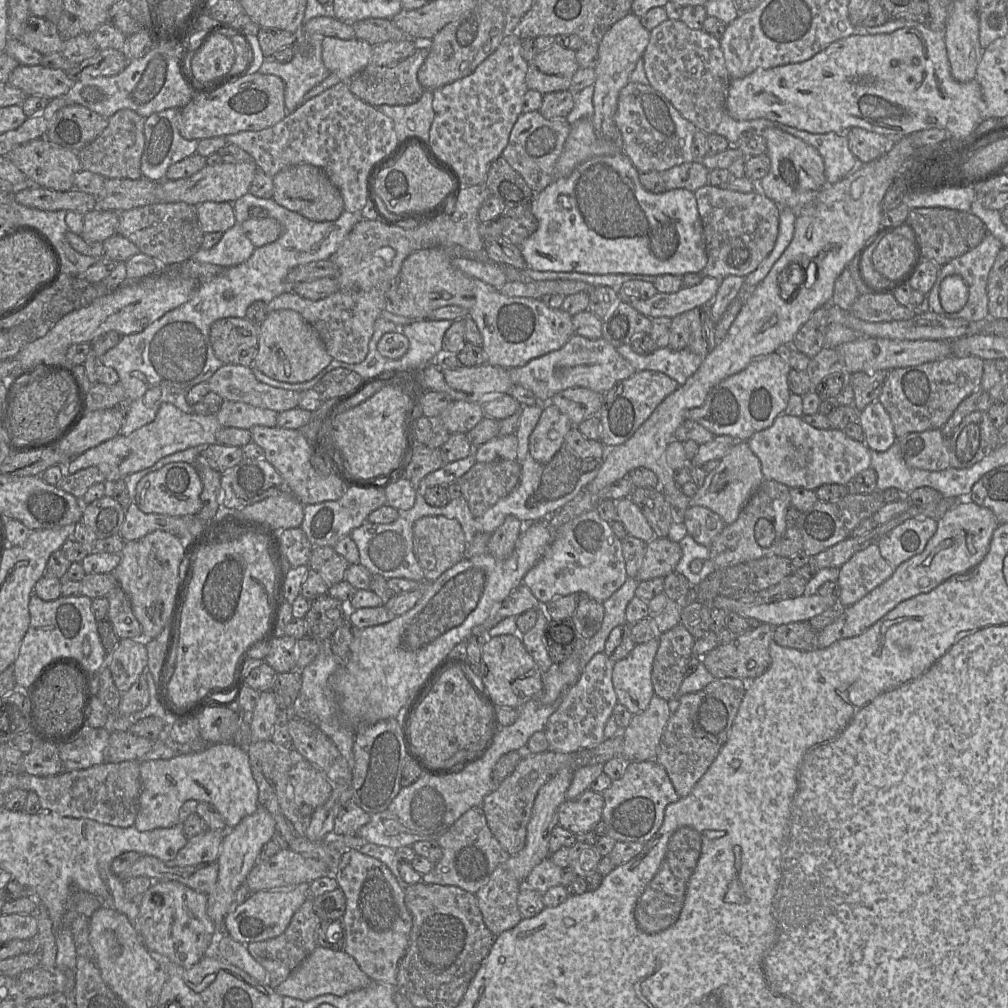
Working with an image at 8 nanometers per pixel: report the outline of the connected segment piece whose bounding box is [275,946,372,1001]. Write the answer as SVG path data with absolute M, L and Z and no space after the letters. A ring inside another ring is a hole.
M317 946L275 991L282 997L288 996L302 1001L309 1001L325 994L344 996L367 987L371 981L360 969L354 958L344 950Z

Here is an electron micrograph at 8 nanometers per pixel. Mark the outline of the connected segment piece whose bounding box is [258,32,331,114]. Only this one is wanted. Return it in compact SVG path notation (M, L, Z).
M299 33L299 39L291 46L294 56L288 63L266 58L258 72L280 77L285 84L285 108L288 113L303 105L304 95L321 83L331 73L322 60L322 39L328 36Z

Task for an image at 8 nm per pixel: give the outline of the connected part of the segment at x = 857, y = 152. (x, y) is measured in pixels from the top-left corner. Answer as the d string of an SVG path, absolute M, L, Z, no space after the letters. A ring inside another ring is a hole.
M852 127L845 134L848 138L849 149L859 164L869 163L877 159L890 146L890 141L885 135L859 127Z

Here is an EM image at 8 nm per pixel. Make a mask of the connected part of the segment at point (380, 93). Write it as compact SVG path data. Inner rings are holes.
M419 43L414 53L395 66L368 65L347 82L350 92L371 106L410 105L417 102L424 88L420 85L417 74L428 56L427 43Z

